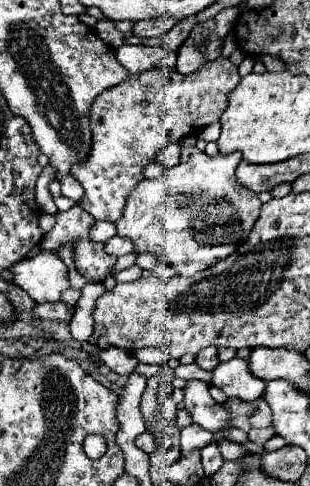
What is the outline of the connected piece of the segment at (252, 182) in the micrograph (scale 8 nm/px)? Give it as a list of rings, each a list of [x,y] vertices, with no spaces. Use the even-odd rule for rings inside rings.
[[[240,163],[236,169],[236,179],[242,183],[246,189],[260,193],[268,191],[274,187],[272,177],[276,177],[276,163],[274,165],[250,165],[250,163]]]

